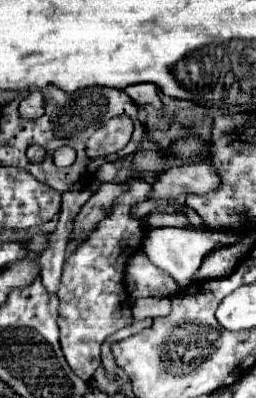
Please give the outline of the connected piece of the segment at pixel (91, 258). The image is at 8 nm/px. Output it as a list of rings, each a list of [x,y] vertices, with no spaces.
[[[136,181],[136,185],[132,185],[132,193],[126,193],[120,197],[120,201],[116,201],[112,217],[100,221],[96,231],[92,231],[88,239],[76,247],[76,253],[64,261],[62,283],[56,293],[60,299],[60,345],[68,365],[84,381],[90,381],[96,369],[102,365],[100,347],[106,337],[122,327],[132,325],[134,321],[132,297],[124,283],[124,267],[132,253],[132,245],[136,251],[144,237],[142,219],[134,217],[132,209],[140,201],[148,199],[150,191],[152,187],[148,183]]]

